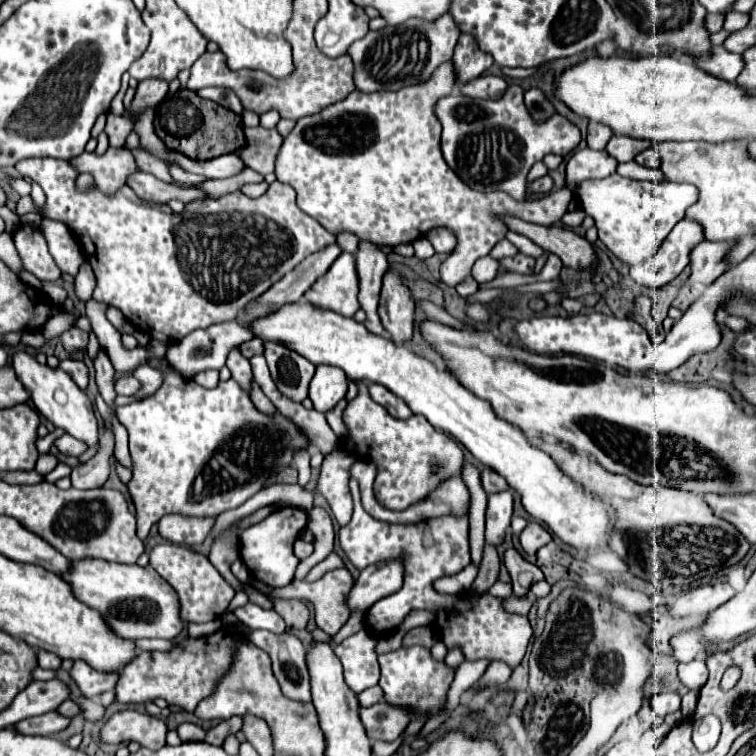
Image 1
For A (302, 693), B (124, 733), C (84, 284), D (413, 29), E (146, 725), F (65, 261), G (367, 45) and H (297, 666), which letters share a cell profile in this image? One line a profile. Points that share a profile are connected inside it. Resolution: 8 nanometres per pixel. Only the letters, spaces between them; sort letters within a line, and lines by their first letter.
A H
B E
C
D G
F

